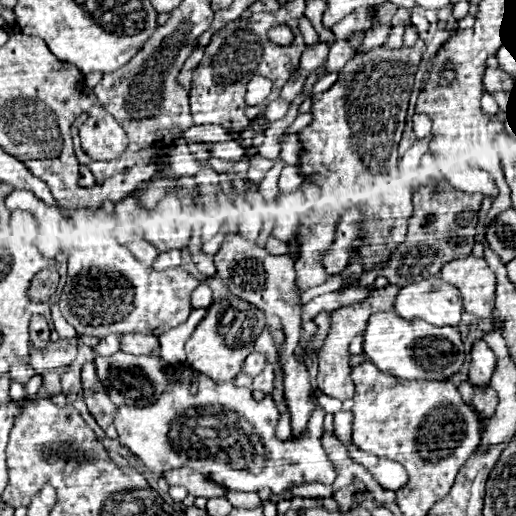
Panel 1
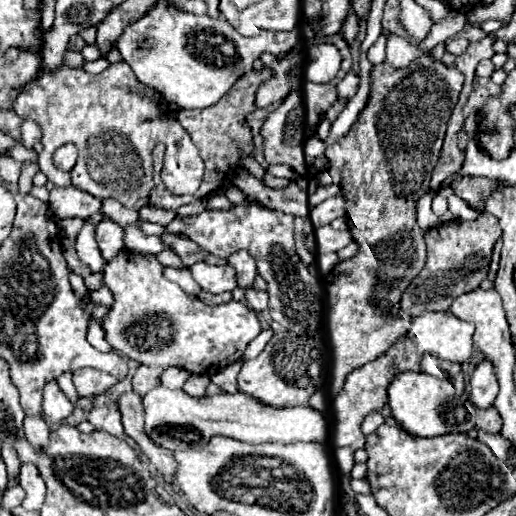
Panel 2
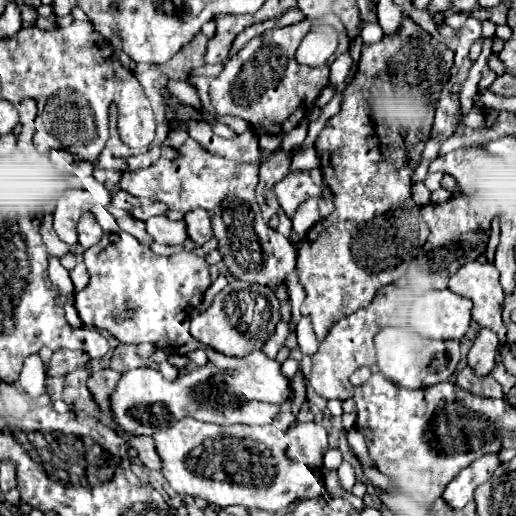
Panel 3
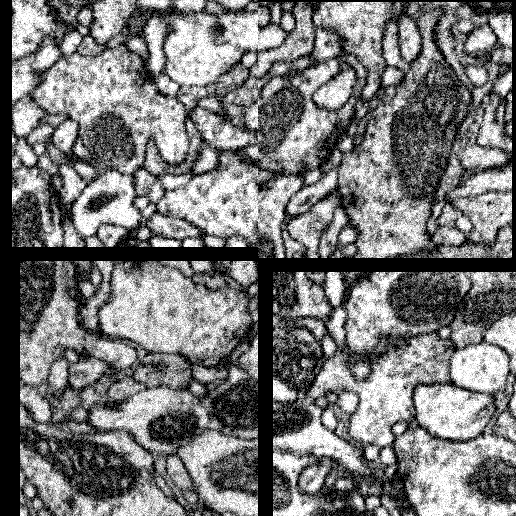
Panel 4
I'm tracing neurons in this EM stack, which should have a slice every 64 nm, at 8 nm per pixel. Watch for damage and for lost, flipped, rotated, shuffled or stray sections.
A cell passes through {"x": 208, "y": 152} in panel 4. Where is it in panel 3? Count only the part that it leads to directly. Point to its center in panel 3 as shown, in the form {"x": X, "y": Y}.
{"x": 177, "y": 138}

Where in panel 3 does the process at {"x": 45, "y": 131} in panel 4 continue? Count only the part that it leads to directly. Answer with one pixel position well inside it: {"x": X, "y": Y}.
{"x": 7, "y": 145}

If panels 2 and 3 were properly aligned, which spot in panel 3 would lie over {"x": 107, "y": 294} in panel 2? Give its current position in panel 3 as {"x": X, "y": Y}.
{"x": 85, "y": 273}

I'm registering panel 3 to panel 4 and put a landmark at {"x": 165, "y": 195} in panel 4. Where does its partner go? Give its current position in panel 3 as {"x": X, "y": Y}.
{"x": 128, "y": 173}

